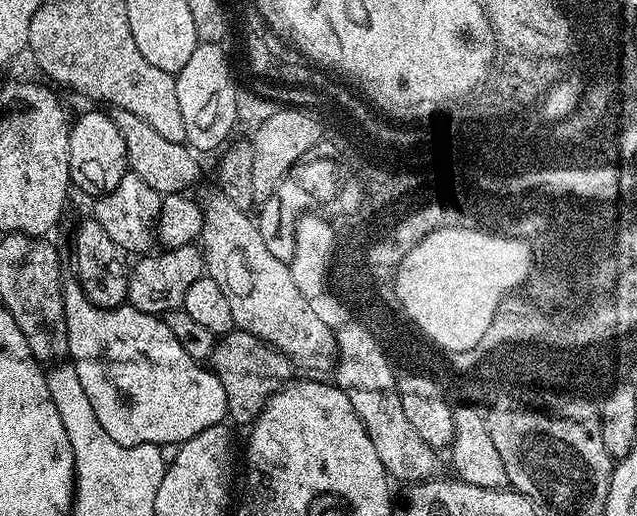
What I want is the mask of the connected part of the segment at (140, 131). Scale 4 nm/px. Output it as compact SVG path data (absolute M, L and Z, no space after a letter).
M114 110L112 117L119 133L123 133L123 145L127 145L129 171L132 174L143 177L143 181L147 181L147 185L163 197L190 190L188 187L197 179L198 156L185 143L167 141L167 137L151 129L151 125L147 125L143 117L135 117L135 113Z

